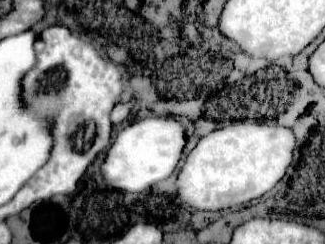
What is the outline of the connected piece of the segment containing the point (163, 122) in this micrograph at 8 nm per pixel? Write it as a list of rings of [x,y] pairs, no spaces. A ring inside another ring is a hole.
[[[143,118],[125,126],[101,164],[103,180],[121,192],[143,192],[153,184],[169,178],[179,164],[181,150],[185,146],[183,124],[175,118]]]

